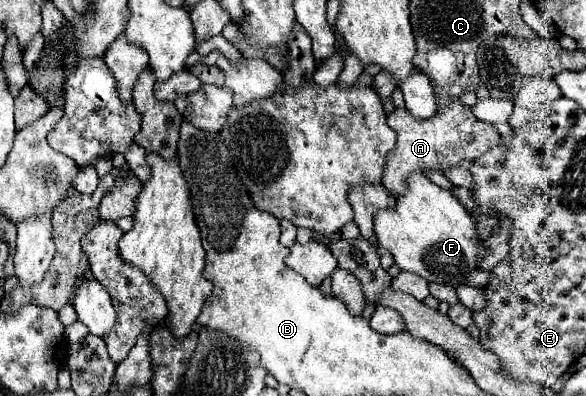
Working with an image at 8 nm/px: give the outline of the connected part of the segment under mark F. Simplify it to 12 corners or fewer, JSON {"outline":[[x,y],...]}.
{"outline":[[422,173],[376,211],[378,245],[426,281],[486,253],[472,215]]}

